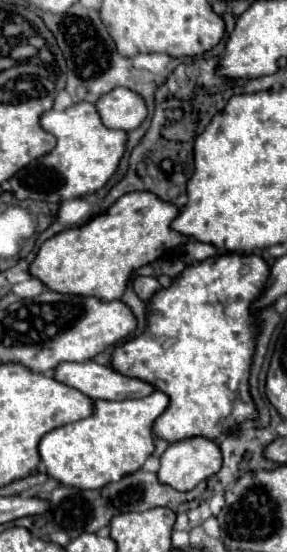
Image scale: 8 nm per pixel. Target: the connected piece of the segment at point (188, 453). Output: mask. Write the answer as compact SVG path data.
M190 437L190 439L182 439L182 441L168 445L168 449L160 457L158 479L178 491L190 491L200 481L218 473L220 467L222 467L222 451L220 451L218 443L212 439L206 439L206 437Z

